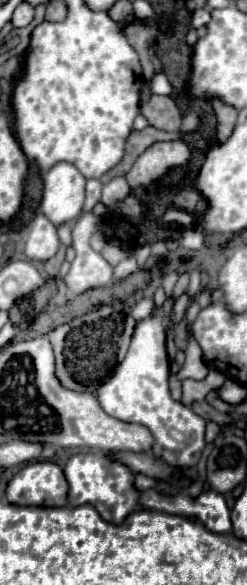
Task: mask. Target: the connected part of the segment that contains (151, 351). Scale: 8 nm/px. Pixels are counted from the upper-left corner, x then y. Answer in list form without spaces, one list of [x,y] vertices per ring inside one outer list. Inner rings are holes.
[[[157,307],[149,317],[137,323],[133,341],[129,345],[129,353],[123,363],[117,367],[115,375],[103,383],[97,391],[97,399],[105,413],[125,423],[139,423],[147,427],[153,435],[153,457],[161,459],[165,465],[175,467],[173,475],[163,477],[163,481],[177,487],[179,477],[183,475],[183,467],[195,467],[197,455],[205,447],[205,421],[197,417],[187,405],[175,401],[169,389],[169,357],[165,349],[165,309]]]

